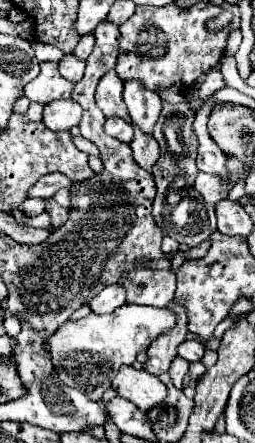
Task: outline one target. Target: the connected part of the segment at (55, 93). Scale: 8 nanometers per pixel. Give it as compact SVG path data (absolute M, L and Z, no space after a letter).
M41 63L41 73L23 91L31 101L45 105L55 99L71 99L73 85L61 77L57 63Z

